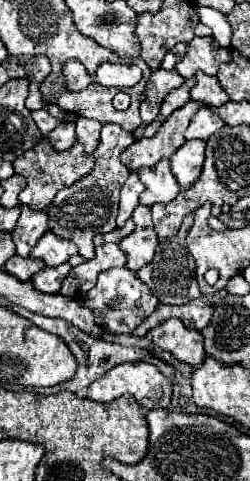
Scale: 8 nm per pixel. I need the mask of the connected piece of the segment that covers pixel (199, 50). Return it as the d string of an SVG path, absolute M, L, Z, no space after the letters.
M194 37L182 61L176 63L176 71L184 79L192 77L198 69L206 75L216 75L218 65L226 61L230 61L230 49L220 47L214 37Z

